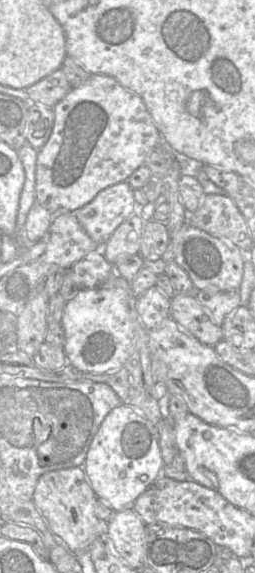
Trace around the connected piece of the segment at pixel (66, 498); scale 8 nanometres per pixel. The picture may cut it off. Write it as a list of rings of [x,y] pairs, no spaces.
[[[83,467],[44,473],[37,482],[32,501],[48,522],[52,532],[60,536],[73,553],[89,551],[94,539],[100,534],[107,533],[108,524],[95,514],[98,498]]]

